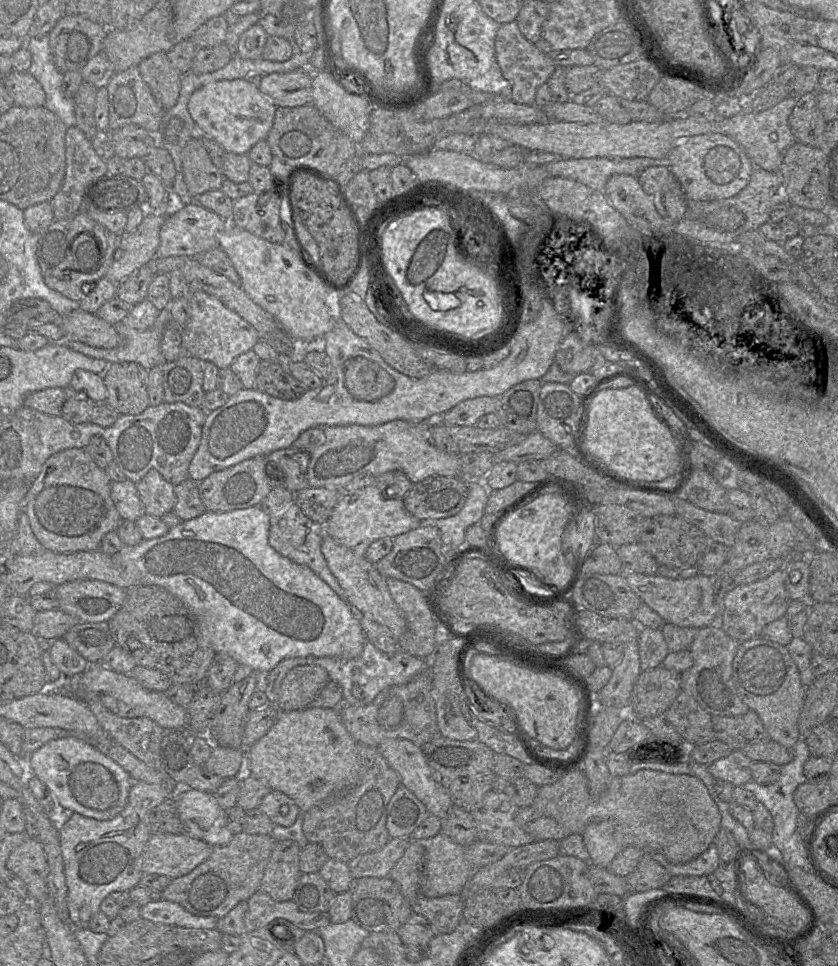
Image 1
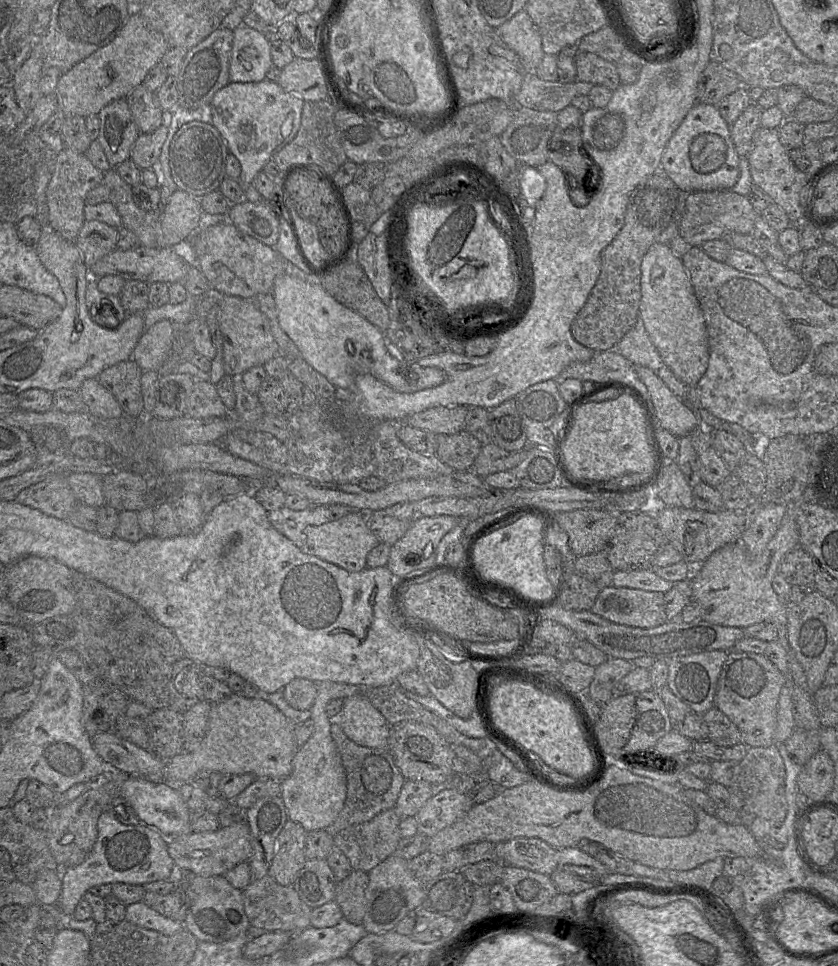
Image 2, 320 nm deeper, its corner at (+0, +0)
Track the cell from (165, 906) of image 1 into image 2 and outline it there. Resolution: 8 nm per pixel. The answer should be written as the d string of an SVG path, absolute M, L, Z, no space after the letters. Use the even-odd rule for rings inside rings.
M143 901L126 906L125 920L142 928L171 935L183 928L183 922L167 918L150 908Z

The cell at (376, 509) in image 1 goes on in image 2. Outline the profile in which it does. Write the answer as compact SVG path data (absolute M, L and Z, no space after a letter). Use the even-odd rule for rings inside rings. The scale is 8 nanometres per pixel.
M356 510L337 520L319 526L308 526L304 532L305 544L300 548L303 553L316 556L348 572L359 572L366 568L368 553L380 543L368 527L367 514Z

